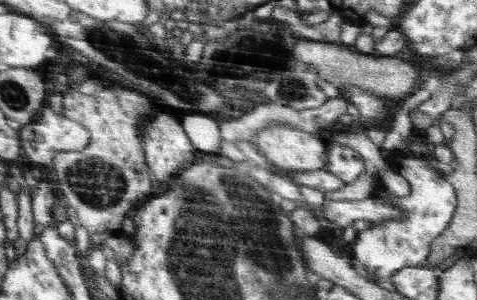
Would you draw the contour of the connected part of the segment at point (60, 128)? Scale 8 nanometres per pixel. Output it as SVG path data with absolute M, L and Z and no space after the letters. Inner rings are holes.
M44 106L31 124L22 125L20 130L18 130L18 134L21 136L22 154L29 158L38 173L45 174L51 179L51 183L54 184L54 192L57 193L58 198L65 201L65 196L59 190L58 182L56 181L57 176L55 175L55 170L53 170L53 157L59 151L80 151L85 148L90 139L90 132L73 118L65 118L65 116L57 116L57 114L59 112L55 112L53 108Z

